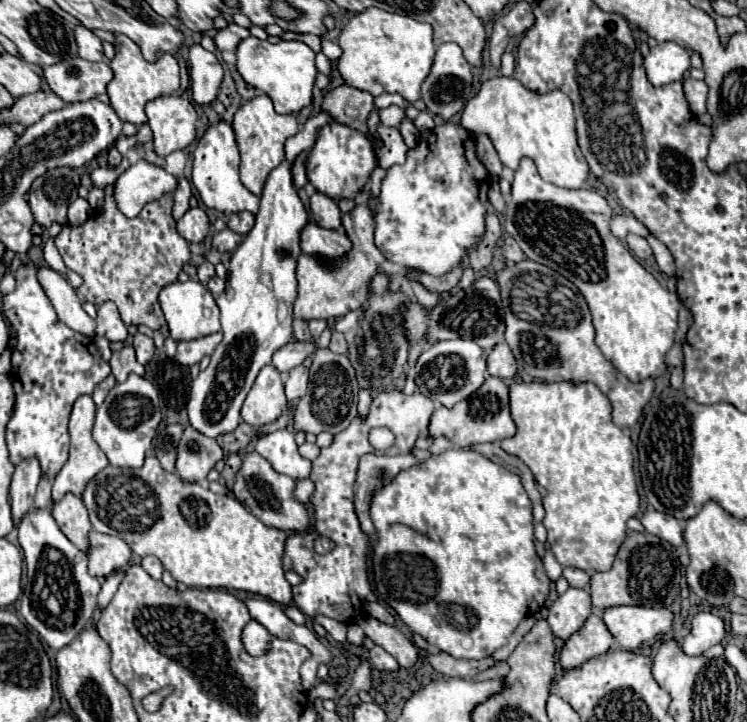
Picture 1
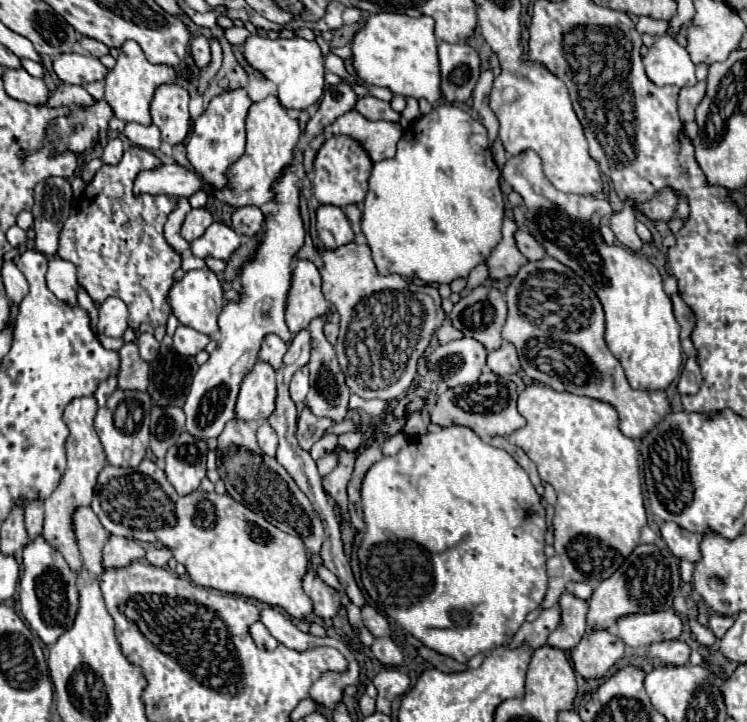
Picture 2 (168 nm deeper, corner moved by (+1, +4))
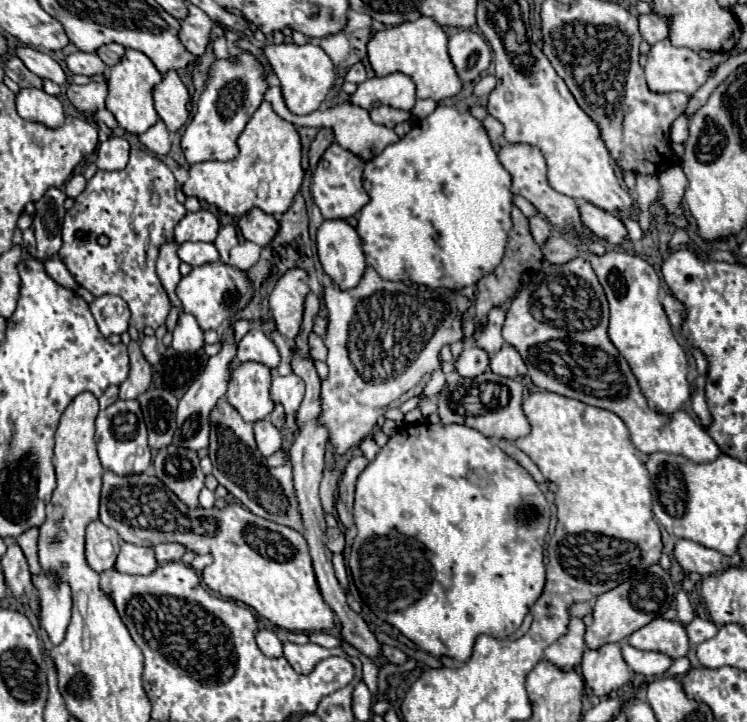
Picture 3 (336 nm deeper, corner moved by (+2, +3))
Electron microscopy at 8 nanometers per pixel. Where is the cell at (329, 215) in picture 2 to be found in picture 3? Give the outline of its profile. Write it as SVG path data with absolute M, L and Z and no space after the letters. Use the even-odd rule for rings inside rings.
M324 220L316 236L318 256L324 272L342 290L354 288L364 270L362 242L346 220Z

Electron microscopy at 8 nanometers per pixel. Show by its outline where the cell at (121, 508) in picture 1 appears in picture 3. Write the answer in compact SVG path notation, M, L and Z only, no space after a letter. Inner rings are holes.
M106 472L102 476L100 522L138 546L178 542L194 554L212 554L212 564L202 570L202 582L226 598L252 606L280 628L316 632L334 626L334 612L324 602L314 578L308 544L300 532L288 526L264 520L238 504L192 510L148 472L136 476Z

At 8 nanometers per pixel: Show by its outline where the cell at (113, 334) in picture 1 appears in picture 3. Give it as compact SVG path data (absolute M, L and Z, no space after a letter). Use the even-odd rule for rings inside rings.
M104 294L90 304L90 310L96 318L96 324L98 324L98 330L102 332L102 336L126 332L128 320L130 320L130 310L128 310L128 304L124 304L124 300L120 296Z

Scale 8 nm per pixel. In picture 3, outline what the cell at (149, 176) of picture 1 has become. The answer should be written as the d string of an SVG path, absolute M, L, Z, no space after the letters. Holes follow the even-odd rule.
M262 102L260 108L254 112L254 116L248 120L244 132L238 138L238 146L240 146L240 154L238 158L230 160L230 162L200 162L200 164L192 164L188 170L188 180L180 186L182 192L186 196L196 196L200 200L206 200L210 204L216 204L222 212L230 214L230 216L242 216L246 214L252 206L258 206L260 210L264 210L266 214L282 214L288 210L294 194L300 190L302 184L302 176L304 170L300 166L300 136L296 132L296 128L282 120L274 110L270 102Z

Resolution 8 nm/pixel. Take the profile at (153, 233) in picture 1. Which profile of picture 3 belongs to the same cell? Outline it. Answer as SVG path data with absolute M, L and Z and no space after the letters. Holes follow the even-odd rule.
M132 148L130 150L130 162L124 170L118 172L106 172L98 170L86 184L84 192L74 200L74 206L66 212L64 226L62 226L62 248L58 252L58 258L66 264L74 280L92 292L92 296L100 294L116 294L126 300L130 306L132 318L130 326L134 326L138 332L142 332L146 326L158 328L164 326L170 300L164 296L164 288L160 288L160 278L156 276L156 256L162 242L174 238L174 226L184 218L186 208L176 200L176 178L172 170L150 156L150 152ZM106 236L108 244L98 244L98 238Z

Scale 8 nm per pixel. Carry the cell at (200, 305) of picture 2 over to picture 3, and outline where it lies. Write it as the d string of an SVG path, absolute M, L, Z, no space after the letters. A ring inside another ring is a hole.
M214 262L192 268L192 272L180 280L176 296L182 302L182 310L192 314L202 330L216 330L224 320L234 316L240 308L244 308L250 302L252 286L246 272L236 270L228 264Z

